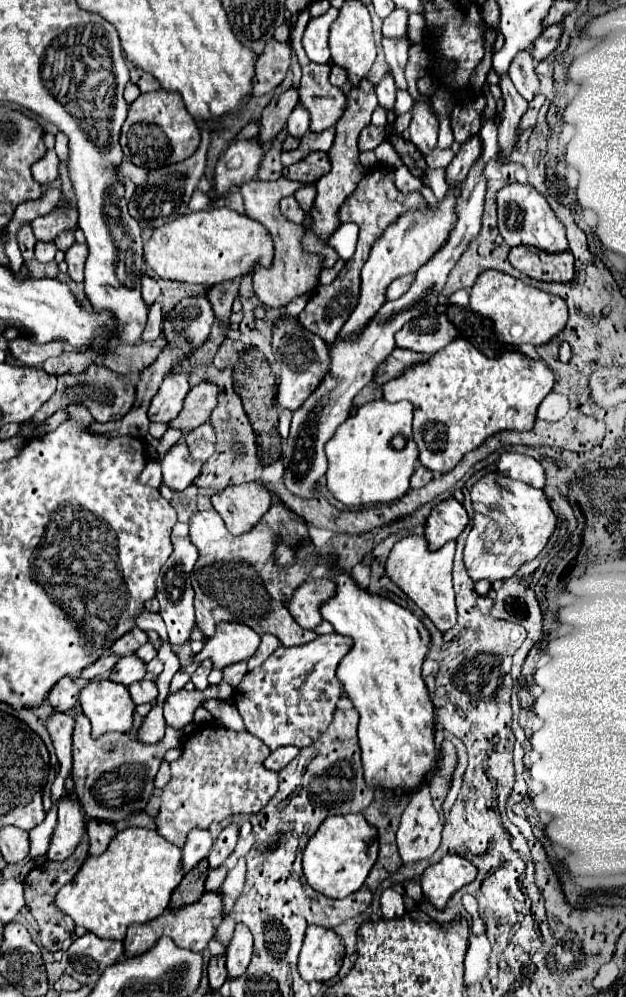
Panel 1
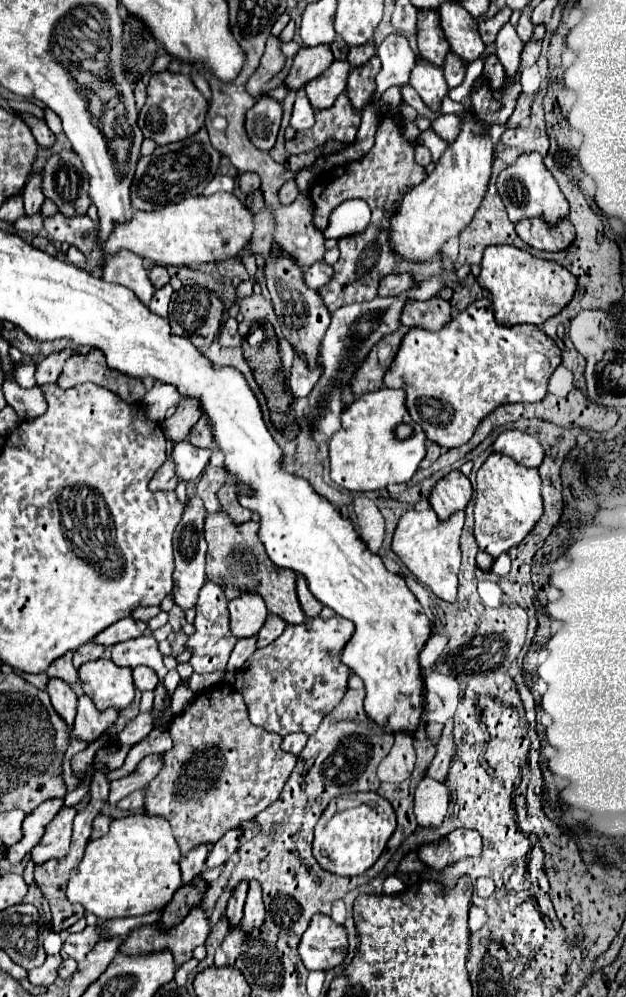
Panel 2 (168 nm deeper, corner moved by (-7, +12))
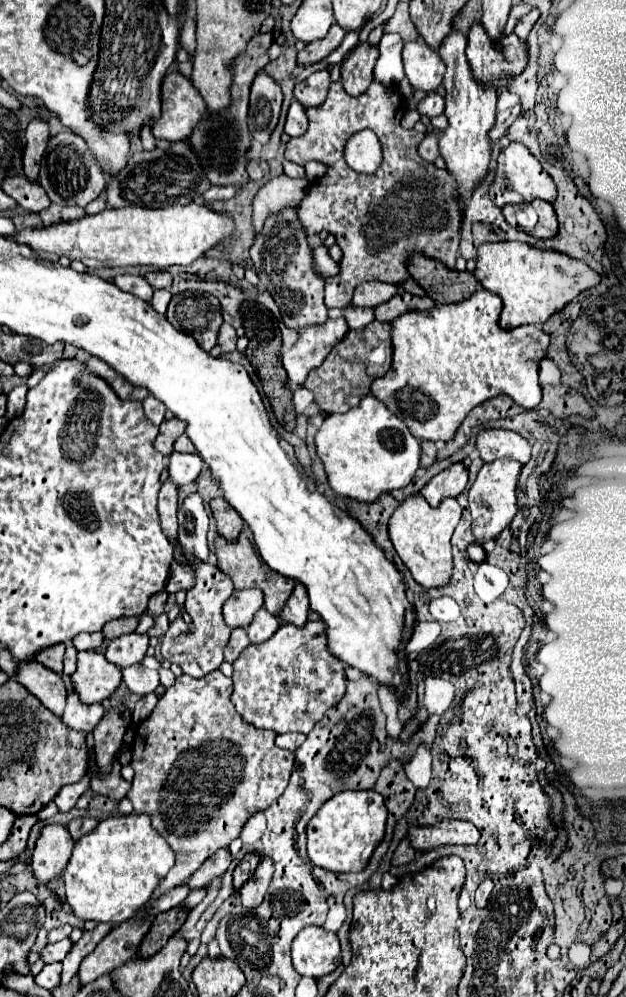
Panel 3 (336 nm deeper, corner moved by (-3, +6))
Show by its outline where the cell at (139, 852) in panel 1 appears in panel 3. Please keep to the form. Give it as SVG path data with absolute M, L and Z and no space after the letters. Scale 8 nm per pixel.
M149 815L107 817L73 847L73 857L63 873L67 903L83 921L123 923L147 903L173 863L175 855L165 839L153 831Z

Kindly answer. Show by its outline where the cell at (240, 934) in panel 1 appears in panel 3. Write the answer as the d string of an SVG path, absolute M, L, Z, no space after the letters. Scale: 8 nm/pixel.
M265 857L265 859L261 859L261 863L257 865L257 869L255 869L255 873L249 877L249 881L241 887L241 903L243 903L243 907L247 909L247 911L251 911L251 909L255 909L261 901L263 901L263 897L265 897L265 893L267 893L267 887L269 887L269 881L271 881L271 877L273 877L273 871L275 871L275 867L273 867L273 861L269 859L269 857Z

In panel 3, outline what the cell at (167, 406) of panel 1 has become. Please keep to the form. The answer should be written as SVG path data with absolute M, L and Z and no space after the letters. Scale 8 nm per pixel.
M147 395L147 399L143 401L143 407L145 407L145 415L151 423L155 423L155 425L163 423L163 417L165 417L167 409L159 399L155 399L153 395Z

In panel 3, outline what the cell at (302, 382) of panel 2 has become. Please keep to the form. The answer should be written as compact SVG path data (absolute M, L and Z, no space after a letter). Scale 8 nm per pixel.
M327 319L323 325L309 325L299 333L297 343L283 355L283 365L287 369L289 381L303 385L305 375L317 363L323 363L325 355L333 349L337 341L347 335L349 327L347 321L341 319Z

